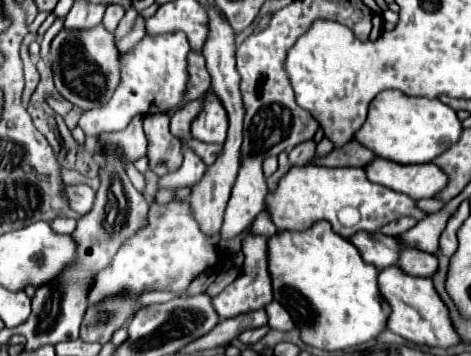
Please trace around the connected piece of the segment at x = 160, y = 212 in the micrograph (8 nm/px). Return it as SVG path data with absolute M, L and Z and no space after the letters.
M156 200L148 206L146 226L136 230L122 248L114 254L112 262L94 276L88 290L88 304L96 306L106 298L142 294L142 292L170 292L176 298L190 298L188 286L196 276L206 270L214 270L218 256L220 234L206 234L200 230L192 214L188 200L172 200L168 204L158 204Z

